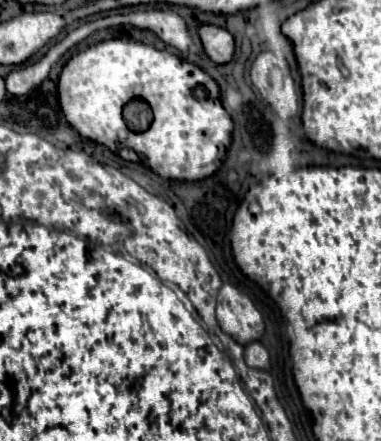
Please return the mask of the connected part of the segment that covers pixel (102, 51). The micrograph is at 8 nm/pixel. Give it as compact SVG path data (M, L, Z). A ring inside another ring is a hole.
M108 39L74 55L60 73L58 97L60 97L60 109L66 121L82 137L88 137L108 147L112 153L120 155L126 161L134 161L134 163L142 163L150 167L164 179L200 181L214 175L222 167L222 161L232 141L232 119L222 107L220 89L216 81L210 75L206 75L200 67L188 61L180 61L168 51L158 51L140 41ZM130 99L144 99L146 103L150 103L154 113L150 131L132 133L124 125L122 107Z

